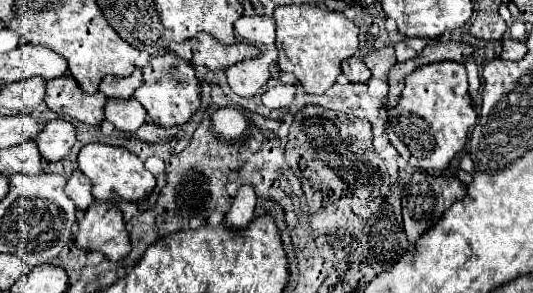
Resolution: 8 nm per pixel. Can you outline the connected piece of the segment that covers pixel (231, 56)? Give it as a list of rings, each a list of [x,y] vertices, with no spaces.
[[[198,33],[192,37],[192,61],[194,65],[206,65],[210,71],[228,69],[234,63],[240,63],[244,59],[252,59],[260,55],[260,49],[250,43],[232,43],[224,45],[218,43],[216,37],[208,33]]]

